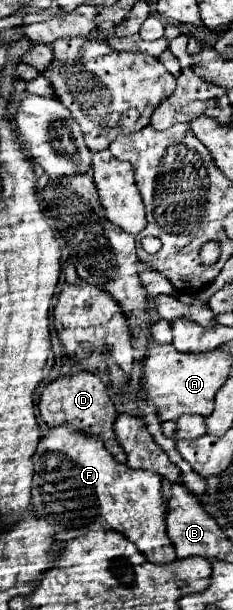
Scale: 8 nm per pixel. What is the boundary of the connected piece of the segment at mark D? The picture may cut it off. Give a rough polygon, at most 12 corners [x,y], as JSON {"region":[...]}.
{"region":[[78,371],[54,379],[38,409],[104,441],[116,419],[106,383]]}

